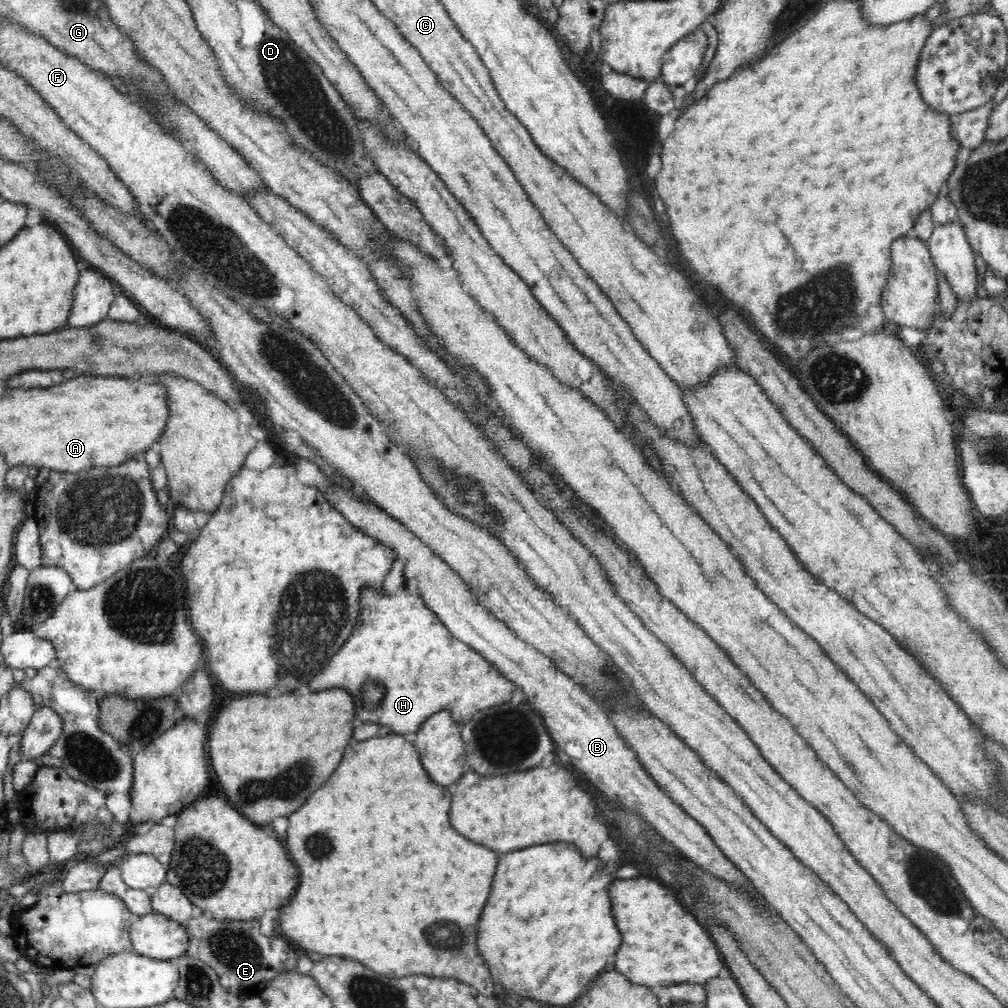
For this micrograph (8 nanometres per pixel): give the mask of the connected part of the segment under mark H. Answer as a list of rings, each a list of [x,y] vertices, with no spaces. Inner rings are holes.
[[[372,586],[363,590],[360,598],[362,616],[352,638],[348,638],[336,658],[332,658],[332,664],[326,666],[310,682],[312,690],[326,690],[336,686],[350,690],[356,700],[360,722],[366,720],[366,723],[382,725],[387,733],[404,735],[417,732],[423,722],[436,711],[451,710],[456,722],[464,724],[484,708],[507,703],[518,690],[516,682],[507,680],[498,667],[488,661],[480,651],[472,649],[459,638],[452,638],[451,630],[426,605],[422,595],[410,594],[406,586],[395,594],[384,594]],[[366,684],[368,688],[370,684],[380,686],[384,694],[380,694],[380,698],[376,700],[372,694],[366,692]]]

